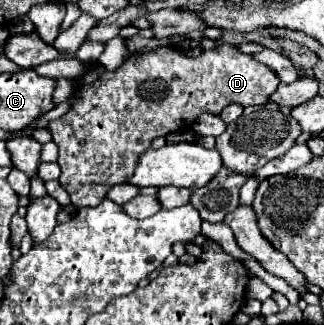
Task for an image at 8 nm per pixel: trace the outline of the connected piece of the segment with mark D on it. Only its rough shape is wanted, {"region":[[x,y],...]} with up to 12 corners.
{"region":[[218,42],[90,66],[48,126],[76,208],[156,136],[266,104],[274,70]]}

